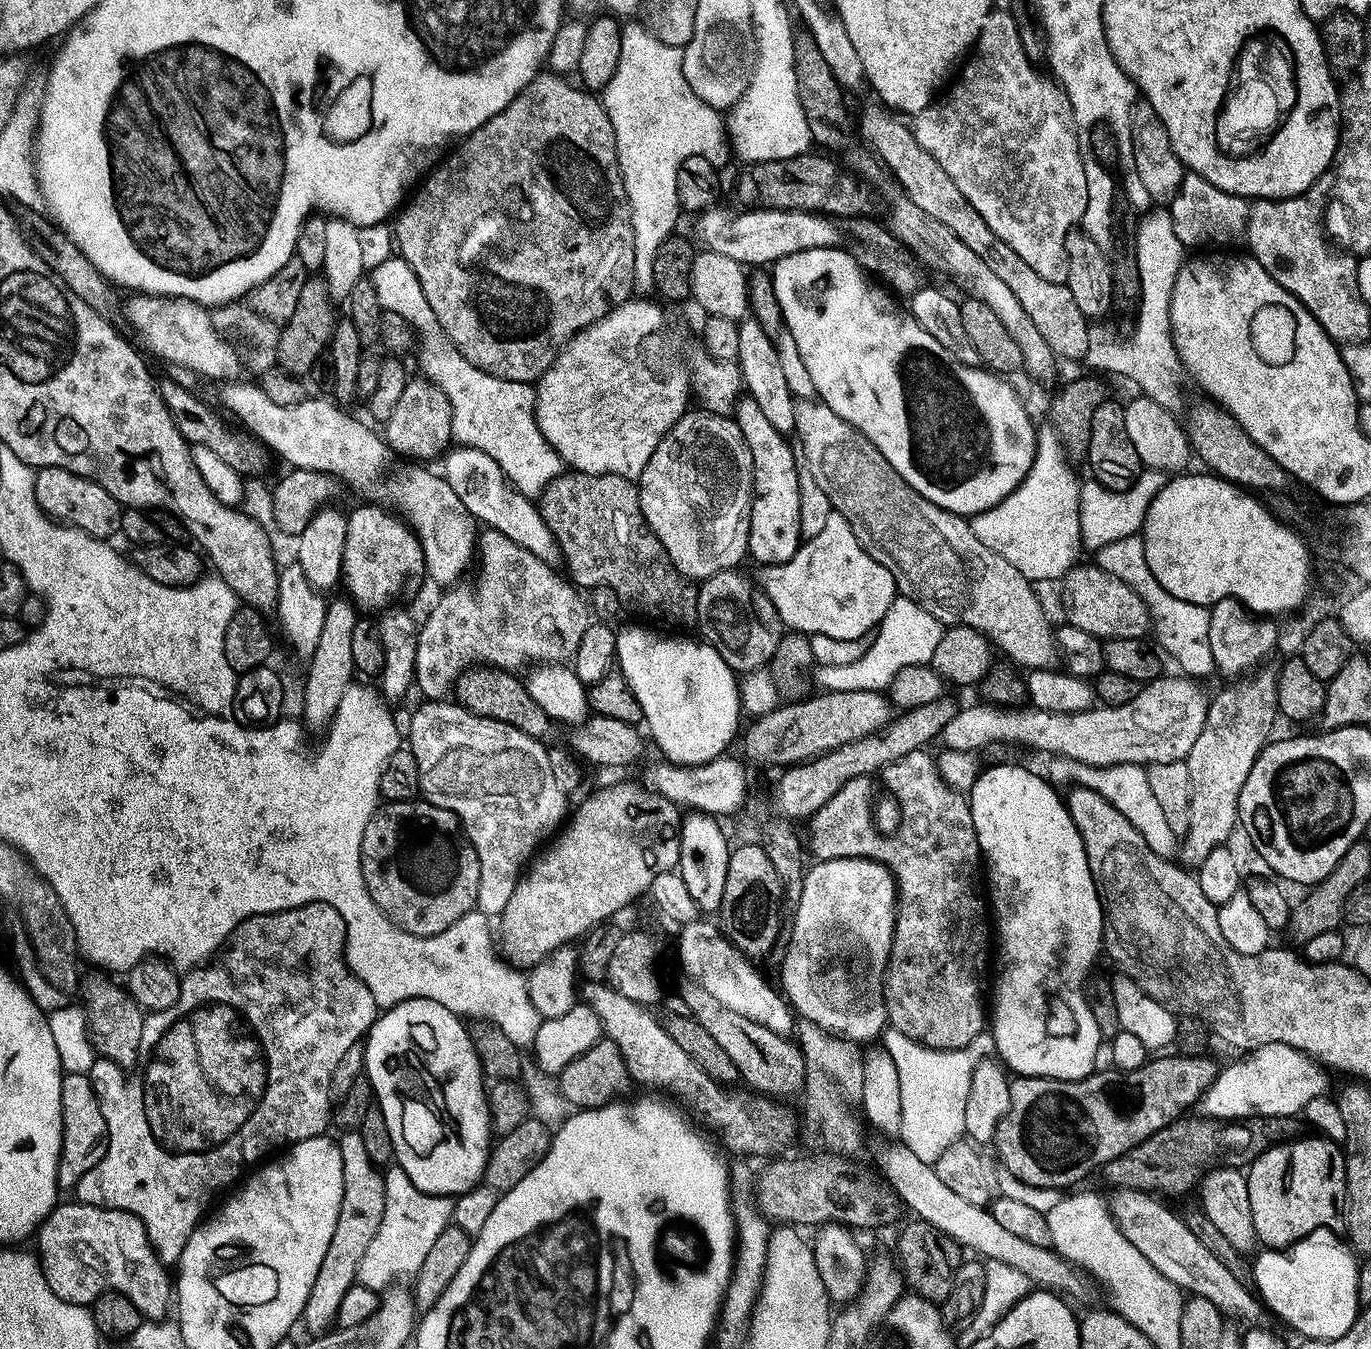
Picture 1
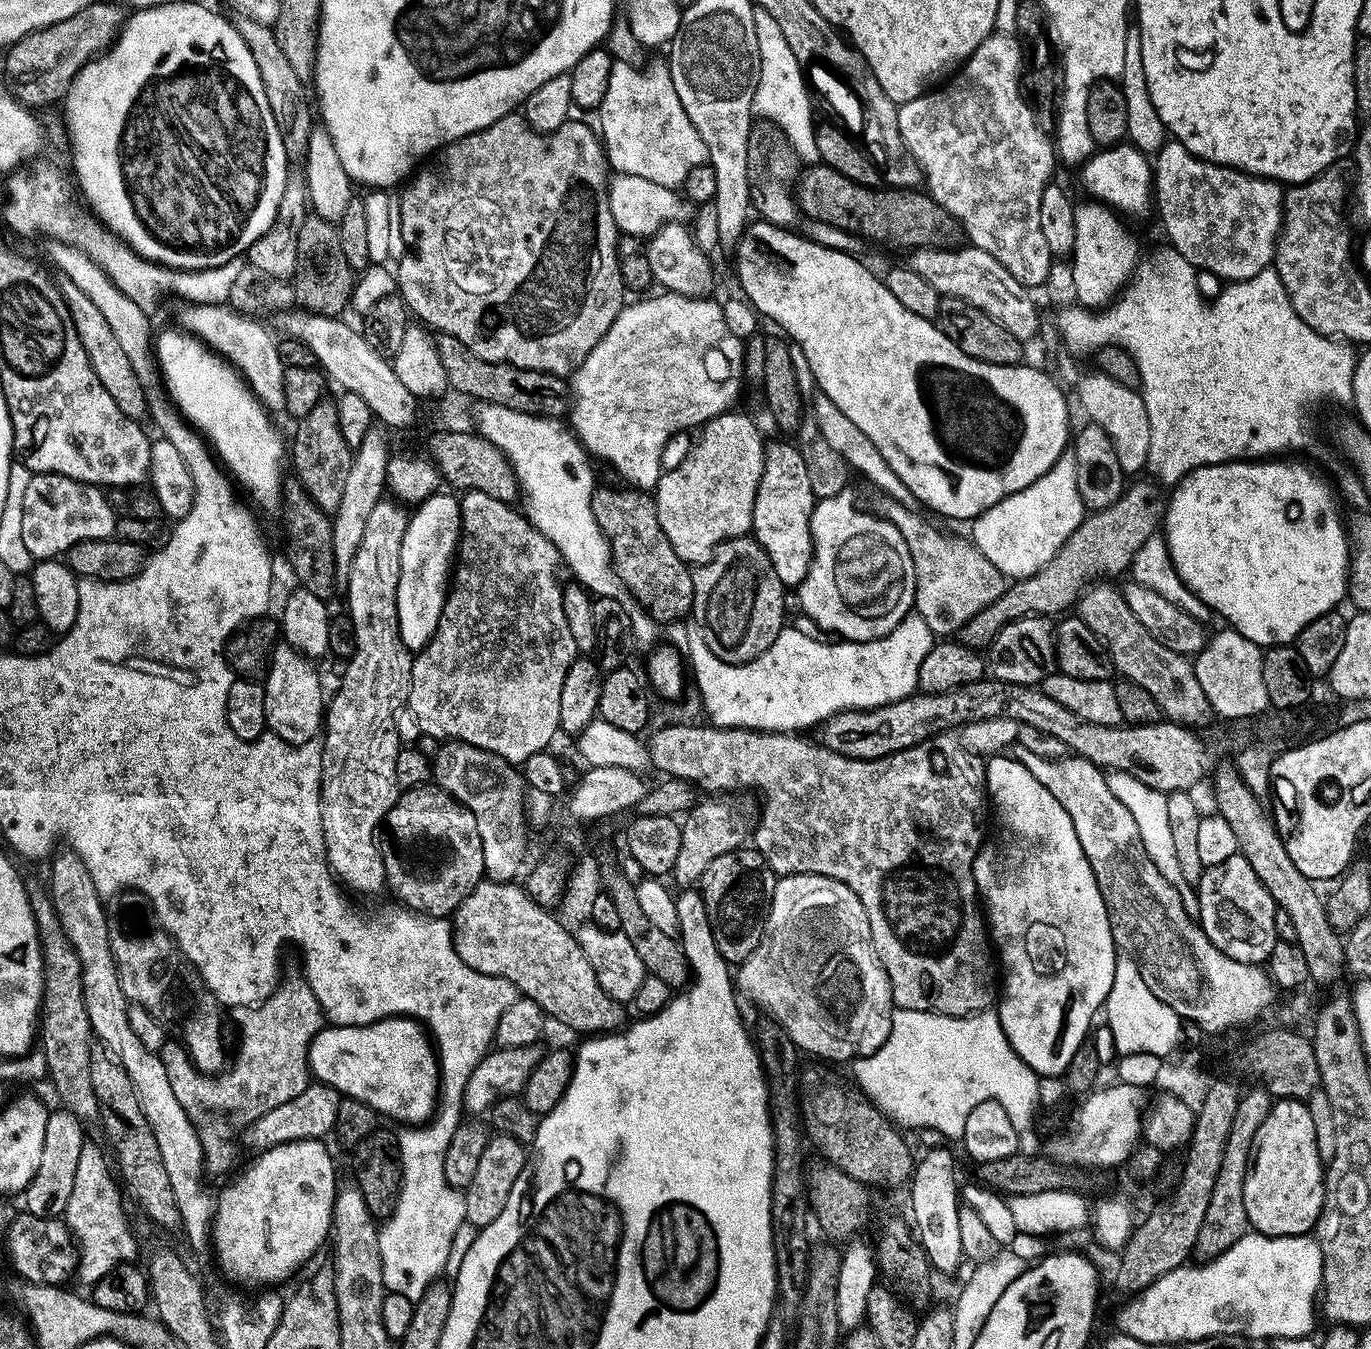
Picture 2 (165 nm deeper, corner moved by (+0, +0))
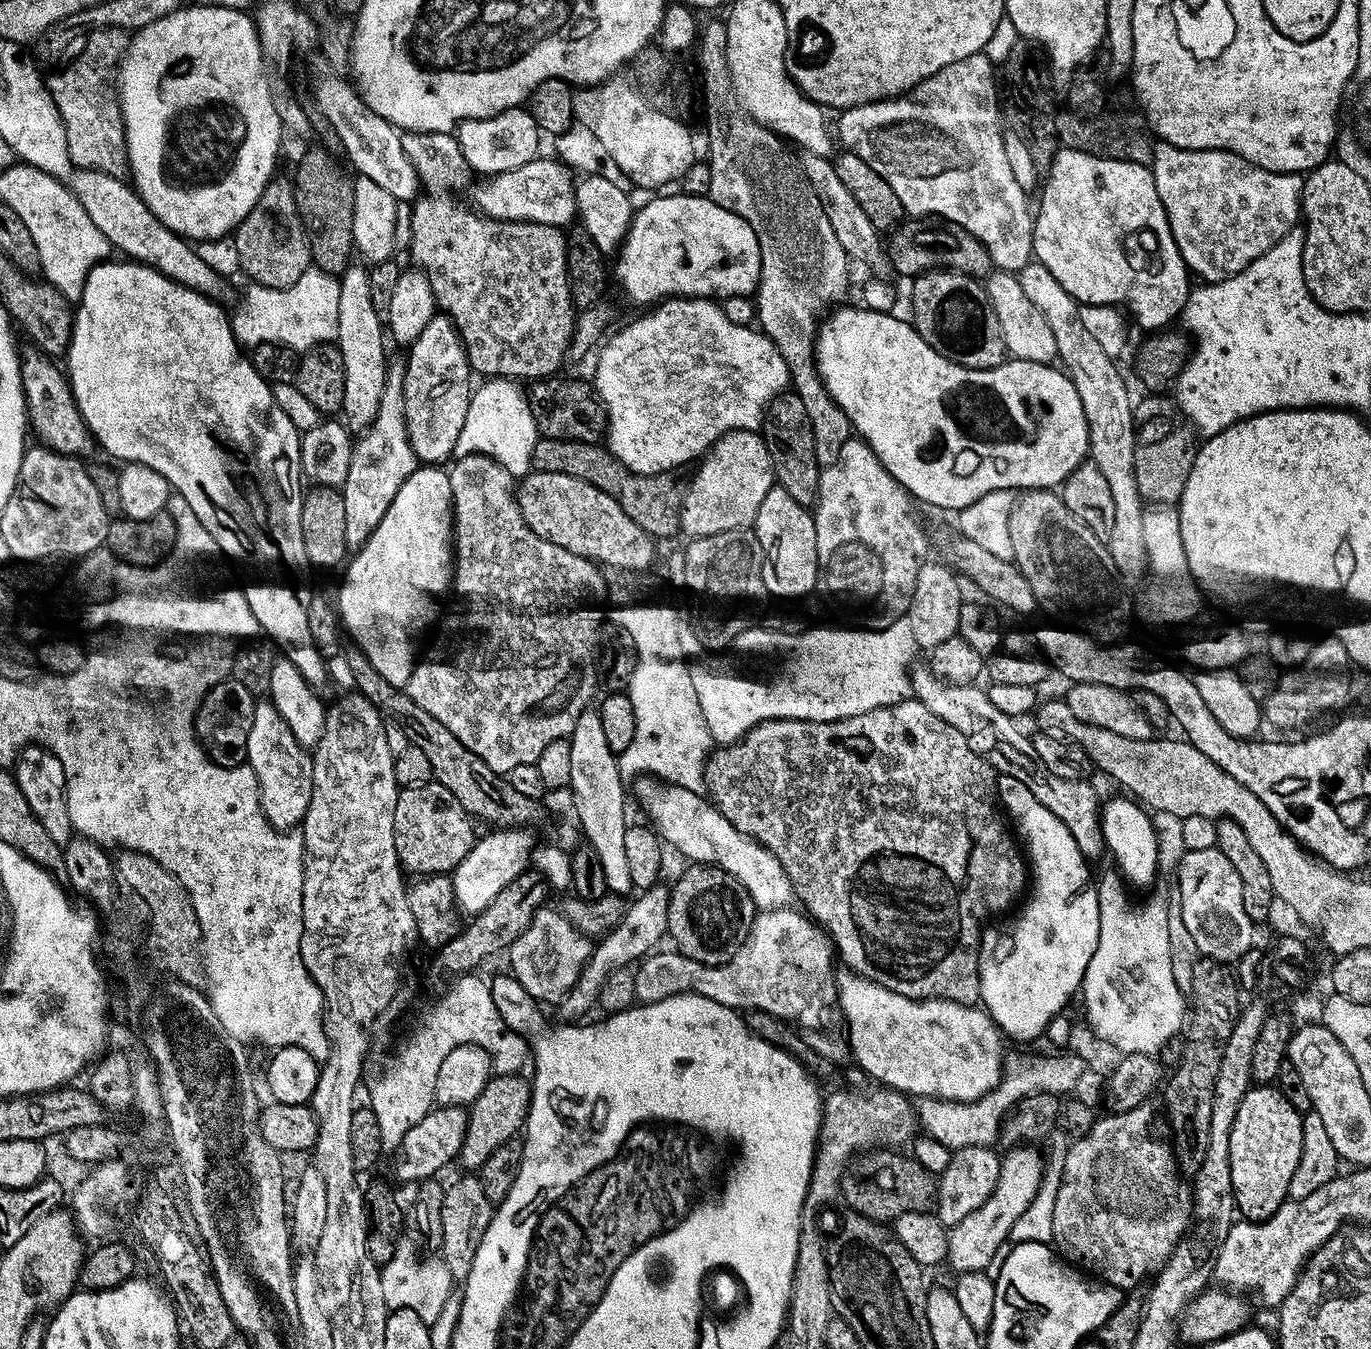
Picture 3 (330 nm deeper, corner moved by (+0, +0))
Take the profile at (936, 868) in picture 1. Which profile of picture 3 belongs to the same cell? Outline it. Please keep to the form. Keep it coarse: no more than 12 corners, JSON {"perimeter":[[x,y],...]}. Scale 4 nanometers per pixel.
{"perimeter":[[906,698],[762,721],[706,792],[851,971],[980,1000],[997,769]]}

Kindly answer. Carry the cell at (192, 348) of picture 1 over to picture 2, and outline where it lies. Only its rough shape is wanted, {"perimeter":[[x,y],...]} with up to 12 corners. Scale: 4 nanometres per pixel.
{"perimeter":[[182,307],[179,327],[224,357],[269,413],[284,412],[285,361],[251,315]]}

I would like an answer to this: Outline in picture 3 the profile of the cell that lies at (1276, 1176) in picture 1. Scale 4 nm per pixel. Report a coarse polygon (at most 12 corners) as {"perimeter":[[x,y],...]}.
{"perimeter":[[1253,1086],[1230,1130],[1239,1215],[1262,1221],[1289,1199],[1302,1112]]}

